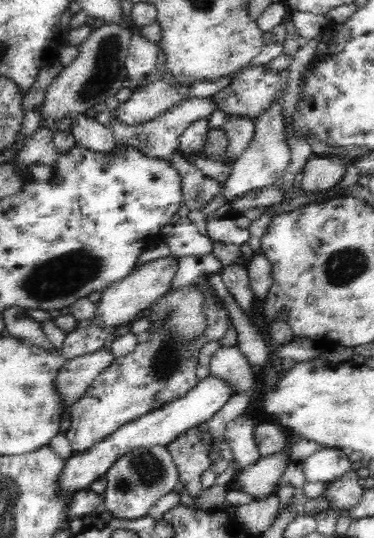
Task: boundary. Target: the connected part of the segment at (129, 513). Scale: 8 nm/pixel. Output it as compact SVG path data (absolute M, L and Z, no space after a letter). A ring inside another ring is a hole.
M166 446L151 448L136 448L124 453L105 473L107 487L103 492L104 505L113 518L140 519L148 515L148 510L158 499L167 493L173 492L180 483L178 466L172 459L172 454Z

